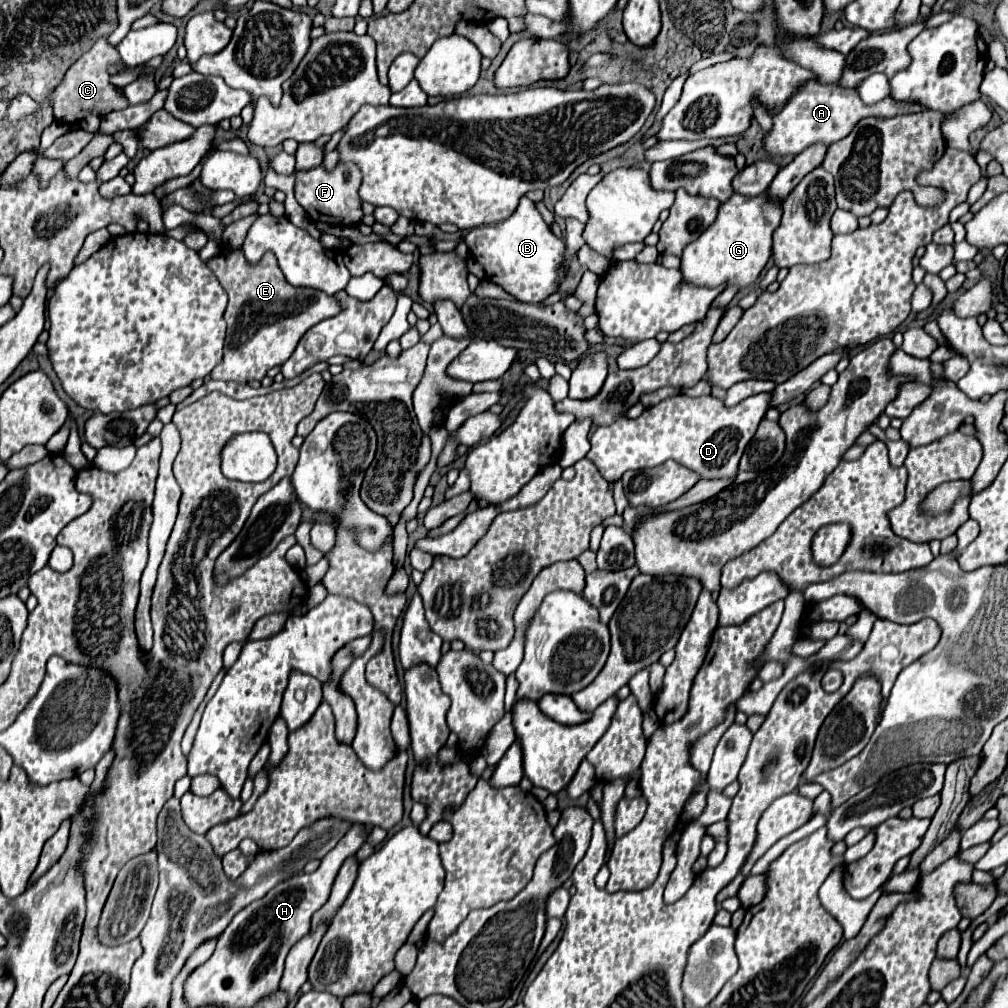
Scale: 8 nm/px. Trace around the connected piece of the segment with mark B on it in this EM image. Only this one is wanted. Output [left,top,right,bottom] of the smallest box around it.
[465,197,569,303]

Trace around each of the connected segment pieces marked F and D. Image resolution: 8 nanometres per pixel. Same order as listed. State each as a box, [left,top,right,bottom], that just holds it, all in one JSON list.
[[295,163,363,225],[589,395,771,481]]

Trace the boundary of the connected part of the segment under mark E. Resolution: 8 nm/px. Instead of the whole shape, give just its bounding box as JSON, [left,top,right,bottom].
[207,247,341,383]

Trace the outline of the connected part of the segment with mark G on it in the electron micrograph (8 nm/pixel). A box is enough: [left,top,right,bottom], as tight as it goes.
[681,193,781,287]

